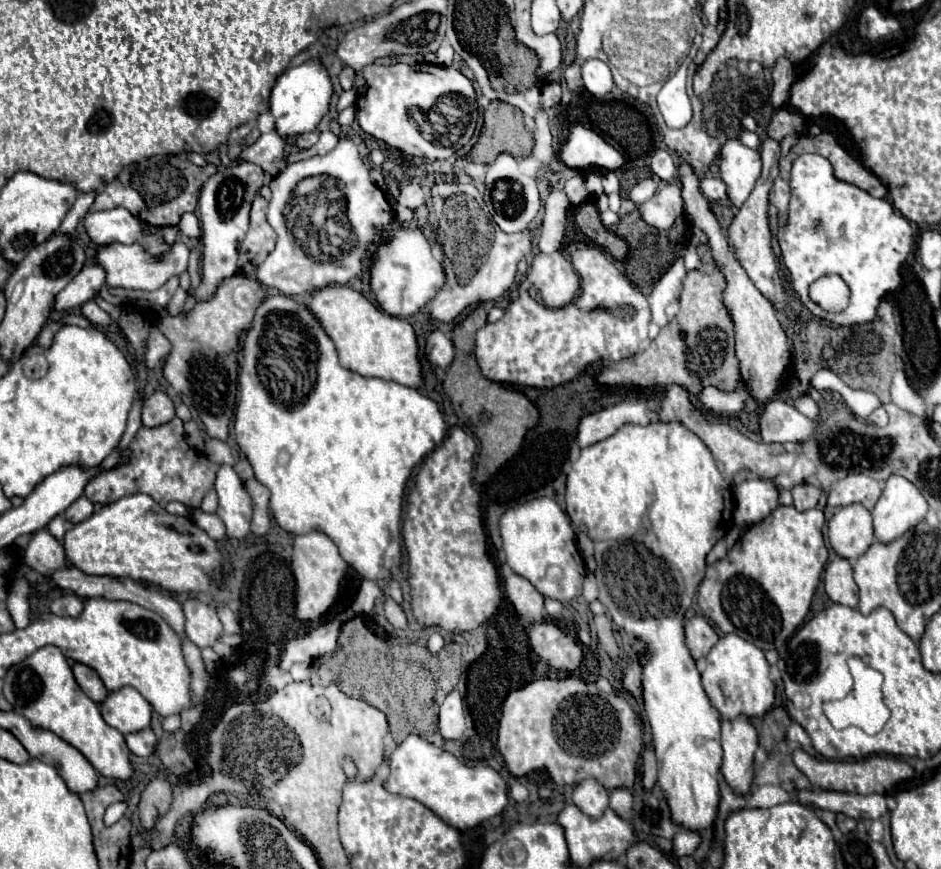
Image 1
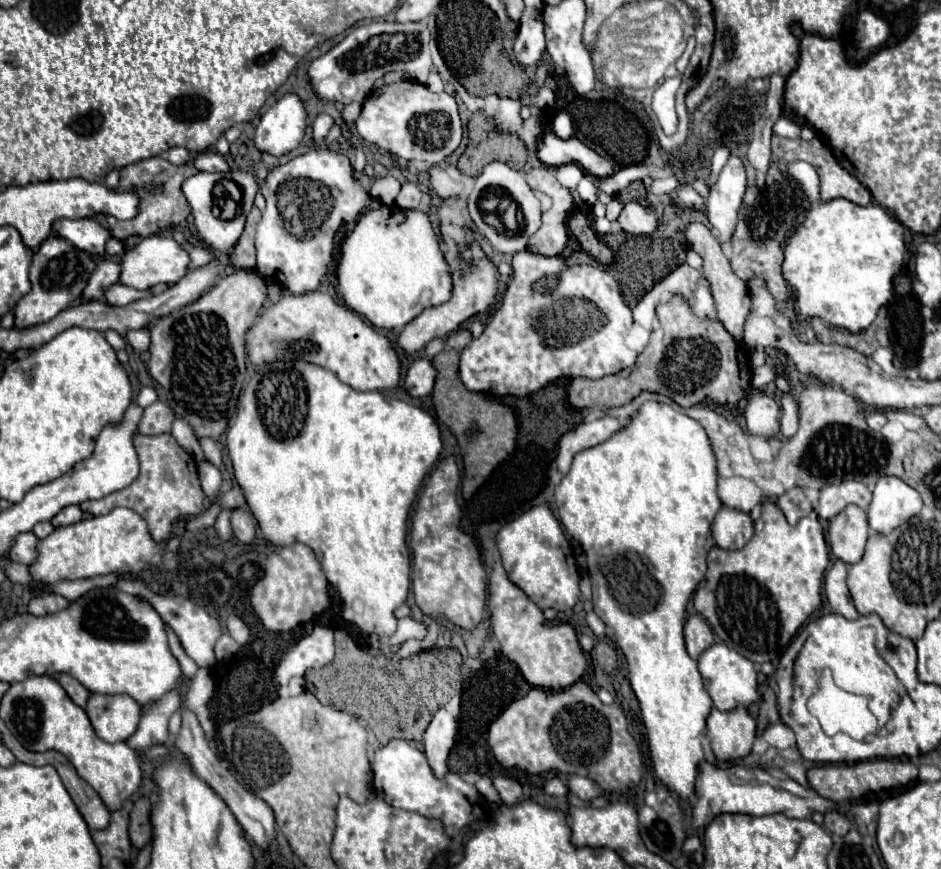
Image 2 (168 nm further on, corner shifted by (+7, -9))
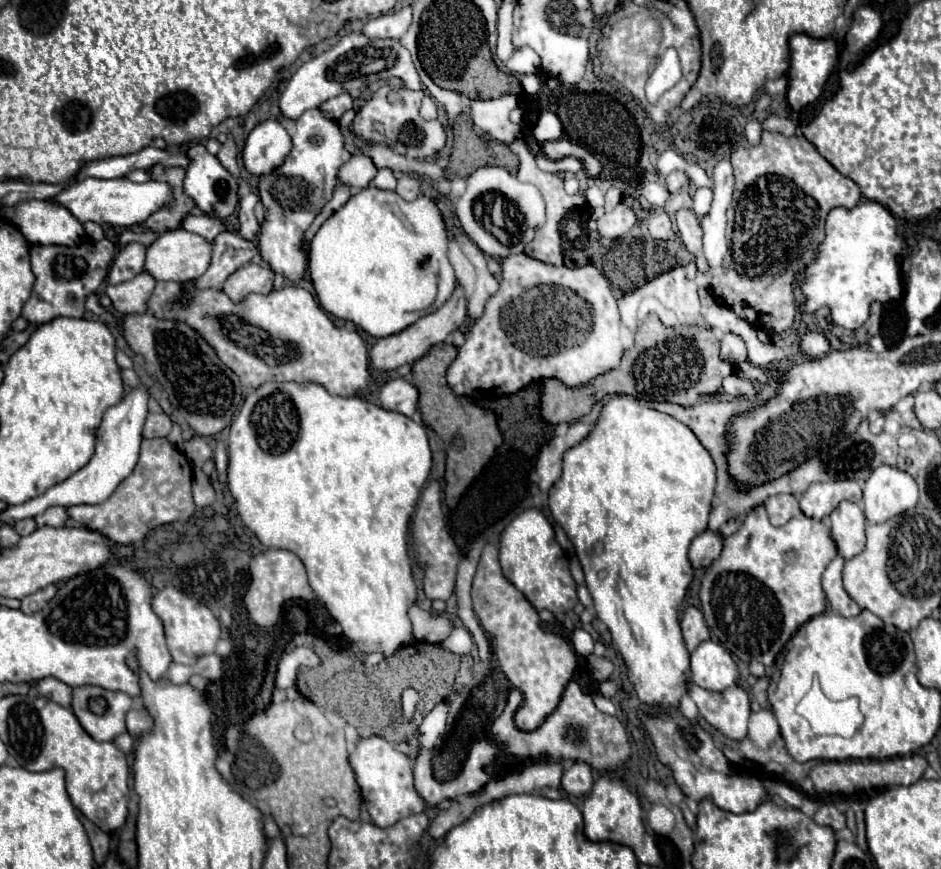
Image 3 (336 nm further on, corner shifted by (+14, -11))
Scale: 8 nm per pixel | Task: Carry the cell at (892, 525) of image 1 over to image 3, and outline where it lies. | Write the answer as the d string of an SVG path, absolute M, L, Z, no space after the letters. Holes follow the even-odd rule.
M879 466L863 488L863 514L869 524L881 524L917 506L915 480L893 466Z

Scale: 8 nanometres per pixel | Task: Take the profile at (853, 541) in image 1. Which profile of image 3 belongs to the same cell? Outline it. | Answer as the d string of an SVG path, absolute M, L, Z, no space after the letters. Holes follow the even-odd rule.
M841 502L829 516L831 538L837 544L839 554L851 560L865 548L865 516L859 504Z

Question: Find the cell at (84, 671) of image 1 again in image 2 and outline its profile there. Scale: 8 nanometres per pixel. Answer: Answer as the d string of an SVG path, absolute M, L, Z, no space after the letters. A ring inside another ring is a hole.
M60 674L58 682L60 682L60 686L66 690L66 694L72 698L72 702L76 702L80 708L86 706L90 692L88 692L80 682L76 682L76 678L72 678L70 674Z

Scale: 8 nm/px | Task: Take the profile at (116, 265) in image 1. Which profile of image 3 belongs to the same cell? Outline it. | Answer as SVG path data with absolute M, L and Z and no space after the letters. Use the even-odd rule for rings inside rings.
M177 228L177 230L161 234L147 248L143 270L151 274L155 280L193 280L207 270L209 258L211 258L211 244L207 244L201 236L193 232Z

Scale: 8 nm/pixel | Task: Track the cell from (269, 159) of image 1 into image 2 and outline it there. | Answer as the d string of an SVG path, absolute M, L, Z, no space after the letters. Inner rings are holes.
M212 150L196 154L192 160L192 166L198 170L206 170L206 172L226 172L228 170L228 164L224 162L224 158Z

